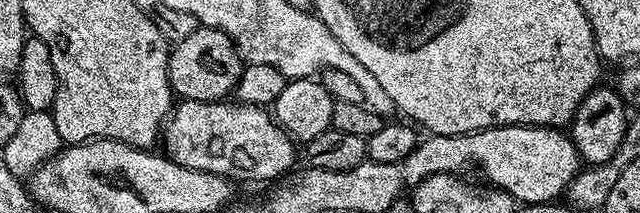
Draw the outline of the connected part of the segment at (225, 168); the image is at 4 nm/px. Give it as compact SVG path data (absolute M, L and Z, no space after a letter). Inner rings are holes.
M185 99L176 102L165 120L161 147L167 158L177 165L214 175L226 175L232 181L275 181L286 176L296 166L296 140L275 121L274 114L270 110L238 101L202 103Z

